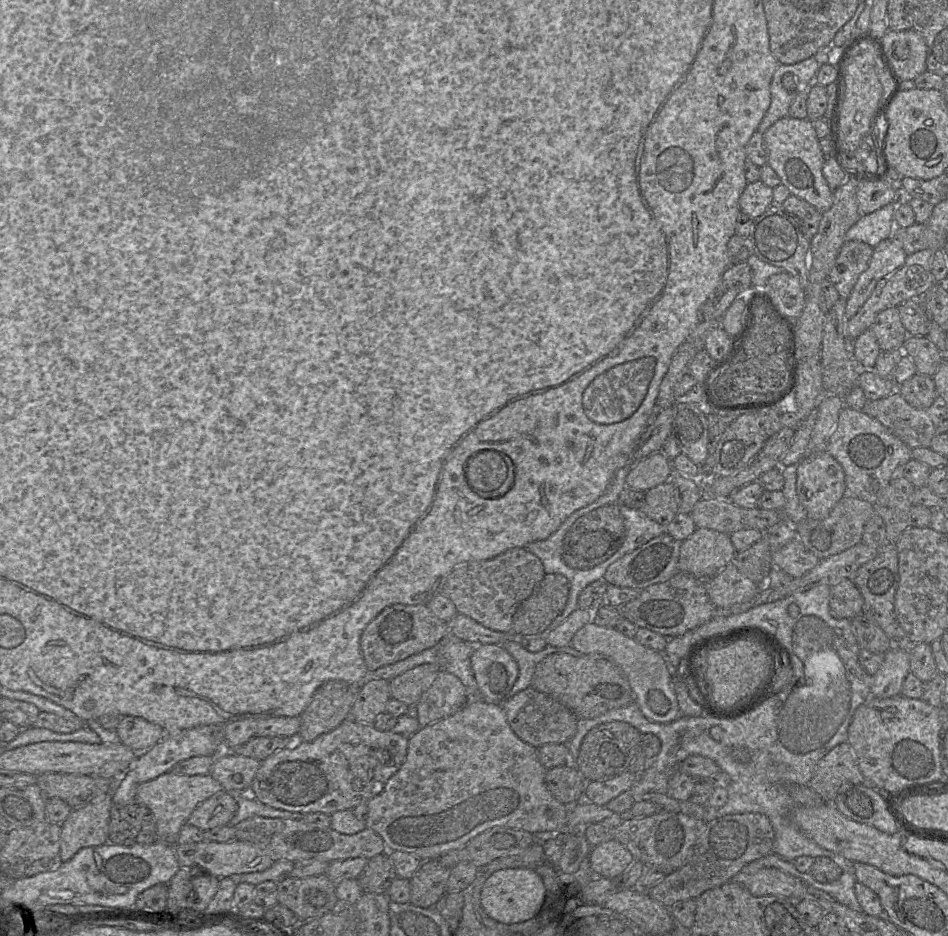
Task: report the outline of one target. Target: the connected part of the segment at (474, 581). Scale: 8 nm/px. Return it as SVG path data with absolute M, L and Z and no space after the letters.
M525 547L511 548L491 559L466 561L448 575L442 594L464 614L492 630L512 633L513 616L545 575L541 560Z

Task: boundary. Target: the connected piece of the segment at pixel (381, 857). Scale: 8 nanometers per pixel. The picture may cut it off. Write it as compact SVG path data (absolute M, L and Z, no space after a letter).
M385 851L368 860L357 880L363 893L386 894L396 877L390 852Z

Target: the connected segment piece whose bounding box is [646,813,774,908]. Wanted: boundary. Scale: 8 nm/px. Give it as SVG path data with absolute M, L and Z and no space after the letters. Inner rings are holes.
M729 814L709 820L686 863L646 892L668 908L678 901L696 900L704 892L731 881L749 863L772 853L773 843L774 830L764 814Z

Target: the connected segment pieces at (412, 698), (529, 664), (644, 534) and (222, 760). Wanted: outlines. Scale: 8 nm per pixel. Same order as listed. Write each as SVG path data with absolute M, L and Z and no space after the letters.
M424 663L396 676L390 684L390 696L407 706L417 704L440 671L436 663Z
M516 637L505 642L504 647L515 659L519 669L518 677L508 693L507 698L510 698L519 691L530 687L536 665L548 655L559 653L558 648L549 648L547 650L542 649L538 652L530 652L522 647Z
M619 504L625 521L626 538L621 547L613 554L614 562L626 553L647 543L665 532L665 527L655 522L640 509Z
M225 752L215 756L209 774L218 781L224 791L239 795L250 792L250 786L261 761Z

